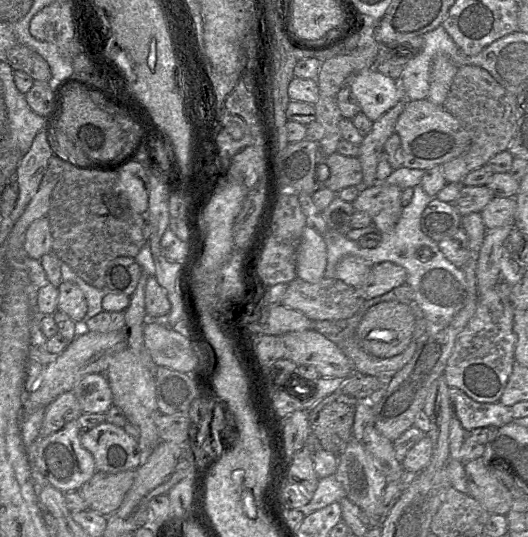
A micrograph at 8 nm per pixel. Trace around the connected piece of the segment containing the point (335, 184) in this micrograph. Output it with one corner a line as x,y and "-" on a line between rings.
334,152
324,157
321,163
329,169
329,177
320,182
322,188
328,188
336,193
349,186
362,187
362,167
357,157
344,156

